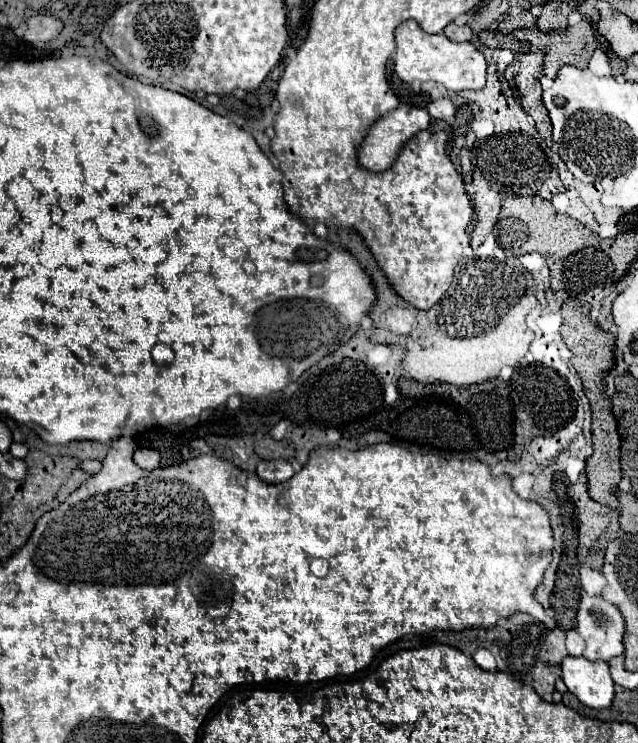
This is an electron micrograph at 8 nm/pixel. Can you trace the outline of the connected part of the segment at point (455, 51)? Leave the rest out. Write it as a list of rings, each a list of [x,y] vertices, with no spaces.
[[[404,21],[396,29],[396,73],[402,81],[436,81],[444,85],[448,91],[464,91],[464,89],[482,89],[486,83],[486,61],[482,51],[478,51],[472,43],[454,43],[442,33],[430,35],[420,29],[416,21]]]

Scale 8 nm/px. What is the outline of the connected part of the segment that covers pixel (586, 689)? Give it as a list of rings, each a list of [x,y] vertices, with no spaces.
[[[564,657],[562,679],[580,703],[592,709],[606,709],[614,697],[614,683],[604,661],[588,661],[584,657]]]

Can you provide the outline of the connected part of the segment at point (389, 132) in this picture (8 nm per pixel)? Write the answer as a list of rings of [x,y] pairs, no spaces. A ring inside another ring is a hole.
[[[400,105],[378,123],[378,131],[370,131],[368,139],[360,147],[360,163],[372,171],[390,167],[390,163],[394,163],[394,157],[398,155],[398,149],[412,135],[426,129],[428,123],[430,115],[424,109]]]

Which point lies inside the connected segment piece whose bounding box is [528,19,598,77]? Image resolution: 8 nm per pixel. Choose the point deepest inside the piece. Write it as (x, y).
(574, 45)

